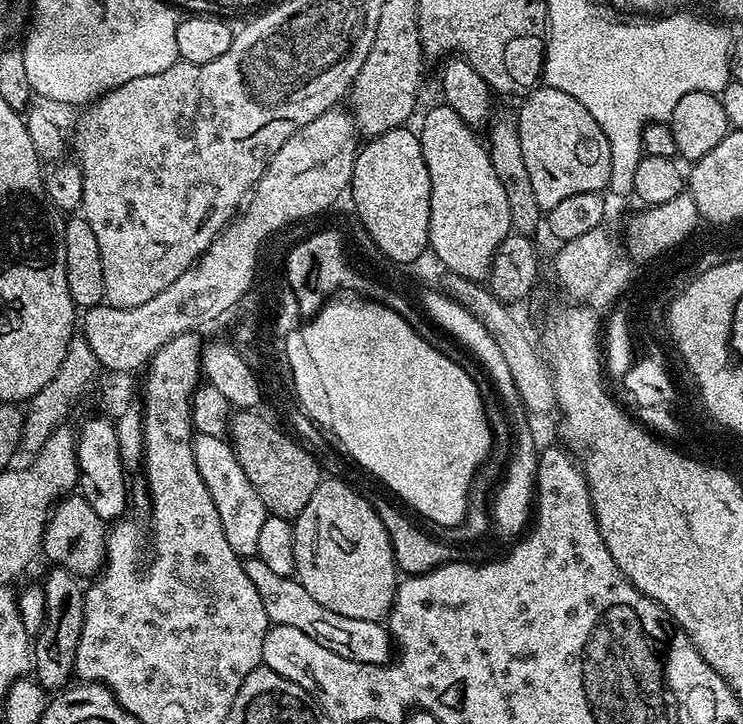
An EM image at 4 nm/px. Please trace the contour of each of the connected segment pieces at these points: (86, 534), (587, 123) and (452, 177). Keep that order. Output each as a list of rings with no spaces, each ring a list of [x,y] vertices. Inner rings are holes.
[[[69,494],[57,503],[44,528],[43,555],[52,559],[53,565],[70,570],[81,578],[92,578],[103,569],[108,559],[108,533],[106,521],[98,518],[82,494]]]
[[[547,86],[533,88],[519,104],[516,121],[518,138],[522,142],[522,159],[526,161],[530,186],[534,190],[534,198],[538,198],[541,210],[558,206],[558,202],[563,202],[574,194],[603,193],[610,182],[610,142],[606,142],[606,134],[602,134],[602,126],[594,122],[590,110],[586,110],[578,98],[570,98],[570,94],[562,94],[562,90]]]
[[[440,102],[437,108],[430,109],[418,127],[422,158],[426,158],[426,170],[430,174],[428,242],[431,255],[436,255],[439,263],[454,270],[454,274],[484,282],[489,279],[500,243],[513,231],[513,227],[508,192],[502,190],[502,182],[498,182],[498,174],[494,170],[494,162],[490,162],[485,141],[481,137],[479,140],[472,132],[475,132],[473,125],[462,122],[462,118],[458,118],[456,111],[446,102]]]

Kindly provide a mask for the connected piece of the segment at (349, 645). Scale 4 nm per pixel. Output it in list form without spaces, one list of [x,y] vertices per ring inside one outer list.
[[[259,558],[244,560],[246,575],[254,582],[254,590],[258,590],[258,598],[262,598],[262,606],[266,610],[272,624],[294,626],[294,630],[302,630],[302,634],[314,638],[318,646],[326,646],[326,650],[334,650],[334,654],[342,654],[342,658],[350,658],[363,664],[387,664],[394,656],[394,636],[387,632],[378,620],[362,618],[342,618],[342,614],[334,614],[334,610],[326,610],[319,602],[314,602],[310,594],[306,594],[306,586],[292,576],[274,574]]]

